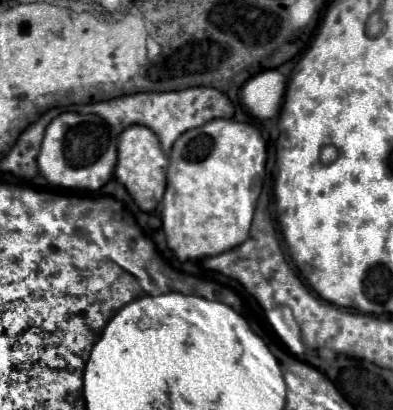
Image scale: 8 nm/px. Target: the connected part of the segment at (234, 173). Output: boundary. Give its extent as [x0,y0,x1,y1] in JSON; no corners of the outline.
[163,120,265,262]

